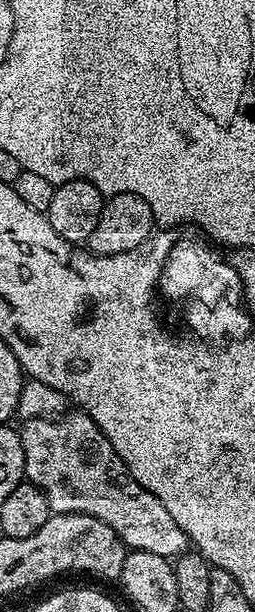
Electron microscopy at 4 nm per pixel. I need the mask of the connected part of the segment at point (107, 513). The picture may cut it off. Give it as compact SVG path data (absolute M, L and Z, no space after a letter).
M80 410L72 411L66 418L58 419L58 428L52 415L24 421L29 432L45 431L38 440L25 444L24 479L43 490L50 513L87 514L99 518L99 522L107 522L130 549L154 552L166 558L180 556L190 547L189 535L167 514L155 494L143 490L139 482L131 478L123 458L115 454L115 446L107 442L94 420Z

